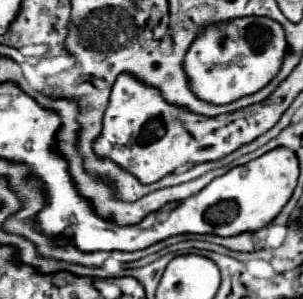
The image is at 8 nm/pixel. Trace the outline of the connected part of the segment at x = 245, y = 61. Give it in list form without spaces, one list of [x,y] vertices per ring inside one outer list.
[[[247,16],[205,26],[189,46],[183,58],[183,70],[191,92],[199,100],[209,104],[229,104],[267,86],[281,68],[283,52],[287,52],[283,28],[271,18]]]

